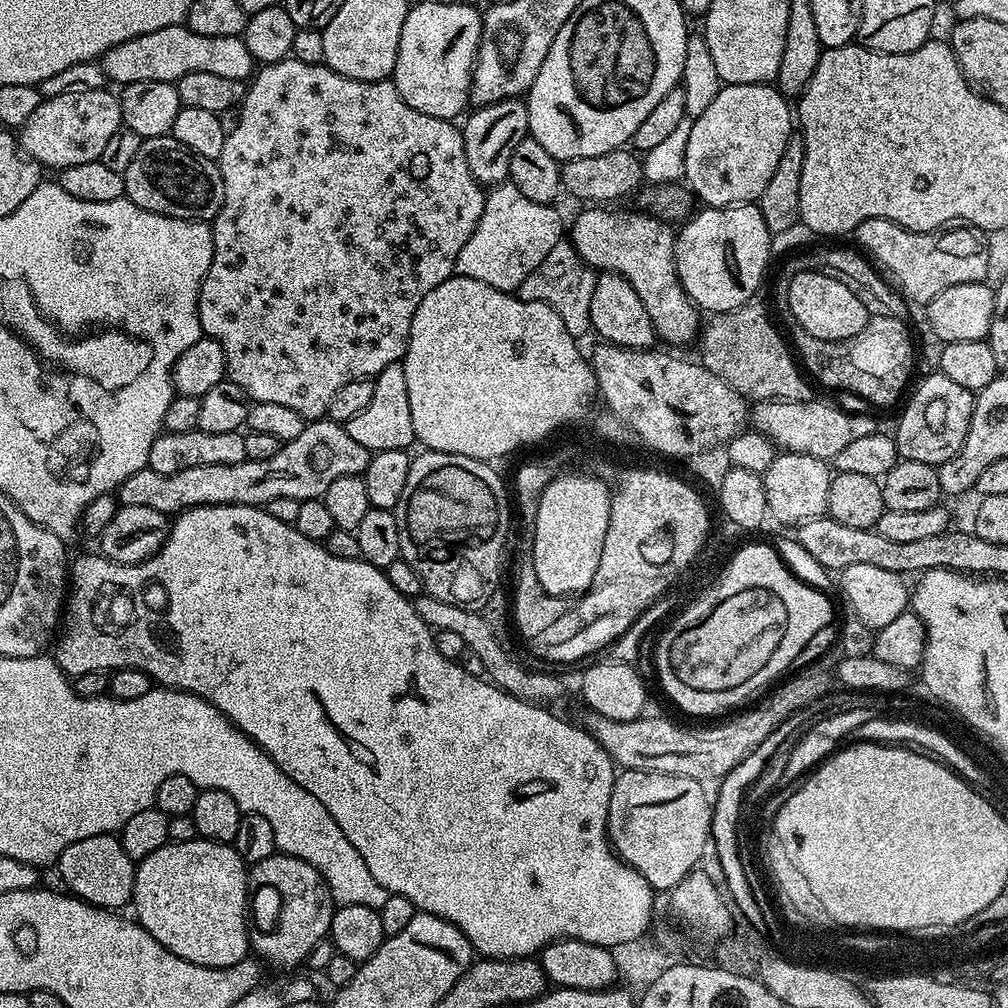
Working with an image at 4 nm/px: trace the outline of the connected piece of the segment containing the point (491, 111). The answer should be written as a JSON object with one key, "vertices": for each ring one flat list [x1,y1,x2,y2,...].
{"vertices":[[523,99,503,100,475,109,476,113,462,124,466,166,481,186,495,186,508,180,510,157,518,142,522,142,528,131,528,106]]}

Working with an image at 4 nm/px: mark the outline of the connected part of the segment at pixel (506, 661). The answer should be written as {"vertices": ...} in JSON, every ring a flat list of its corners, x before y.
{"vertices":[[427,594,415,597,414,603,422,622,426,622,429,628,433,630,451,630,453,634,459,634,462,637,464,647,474,650,475,655,479,657,485,667,487,679,496,687,509,692,514,698,526,700,530,704,552,706,552,703,563,694,564,684,558,677,551,676,548,672,531,672,530,669,523,668,511,656,513,653,504,648,502,642,498,642,498,638,494,638,494,630,490,630,490,626,479,611,454,606,450,602,442,602,438,598]]}

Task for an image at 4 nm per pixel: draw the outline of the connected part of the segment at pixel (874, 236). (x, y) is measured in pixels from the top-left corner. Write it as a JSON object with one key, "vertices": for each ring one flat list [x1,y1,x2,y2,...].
{"vertices":[[870,218,856,227,854,239,861,244,863,255,880,273,889,289,897,288,905,296,905,301,914,304,926,306,938,298,942,290,950,290,950,286,979,284,989,279,985,237,968,226,911,232,886,218]]}

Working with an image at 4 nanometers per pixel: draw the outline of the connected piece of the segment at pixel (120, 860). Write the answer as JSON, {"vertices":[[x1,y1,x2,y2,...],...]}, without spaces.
{"vertices":[[115,835,82,838,82,842,66,846,58,861,59,868,60,876,64,879,63,887,84,903,91,904,93,908,124,910,120,908,132,904,136,864,130,858,130,854,126,854]]}

